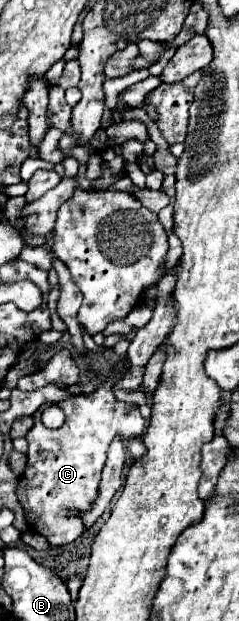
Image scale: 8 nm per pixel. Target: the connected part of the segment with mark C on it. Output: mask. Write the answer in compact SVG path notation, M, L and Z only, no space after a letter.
M107 381L89 395L71 395L67 401L57 403L65 413L65 423L59 429L47 429L41 417L33 417L33 427L27 433L27 467L19 477L17 499L27 523L53 547L67 545L85 531L83 519L69 515L69 511L79 509L85 513L93 509L111 441L115 437L129 441L141 437L145 431L145 419L137 405L117 401L111 387L113 383Z

